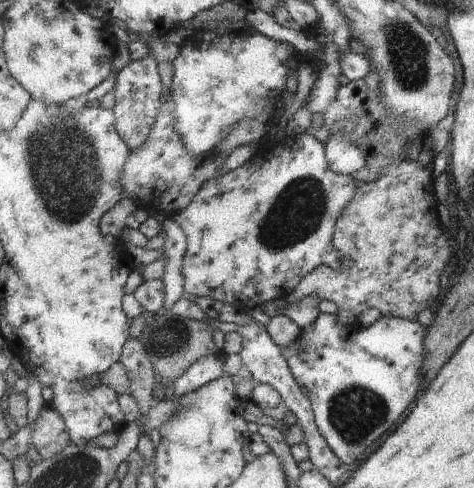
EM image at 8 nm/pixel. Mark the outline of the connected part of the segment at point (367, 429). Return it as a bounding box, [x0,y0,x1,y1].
[282,314,427,466]

